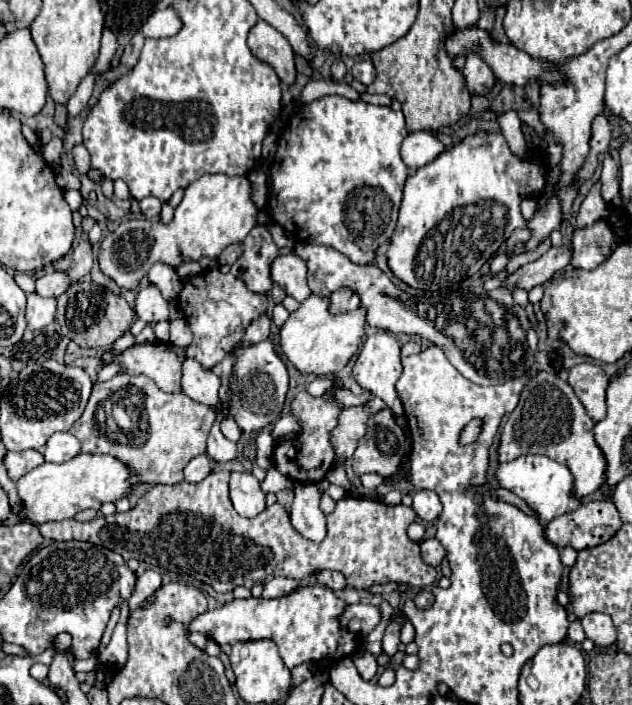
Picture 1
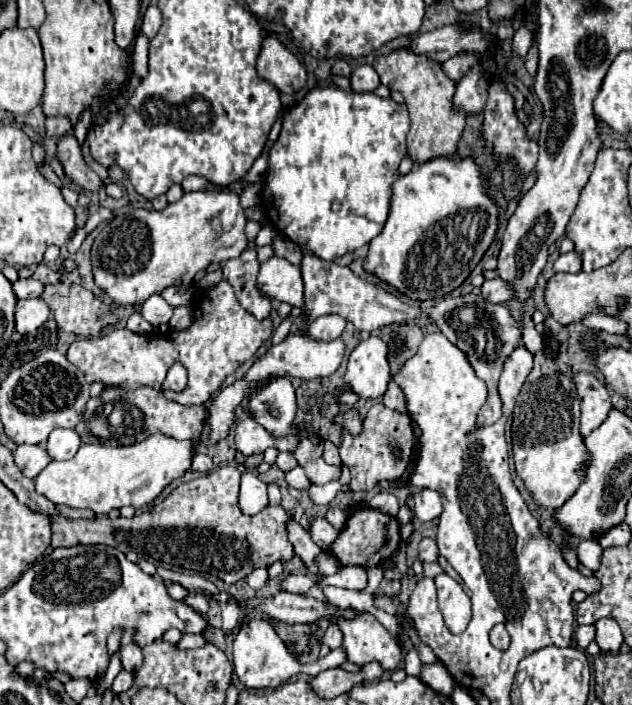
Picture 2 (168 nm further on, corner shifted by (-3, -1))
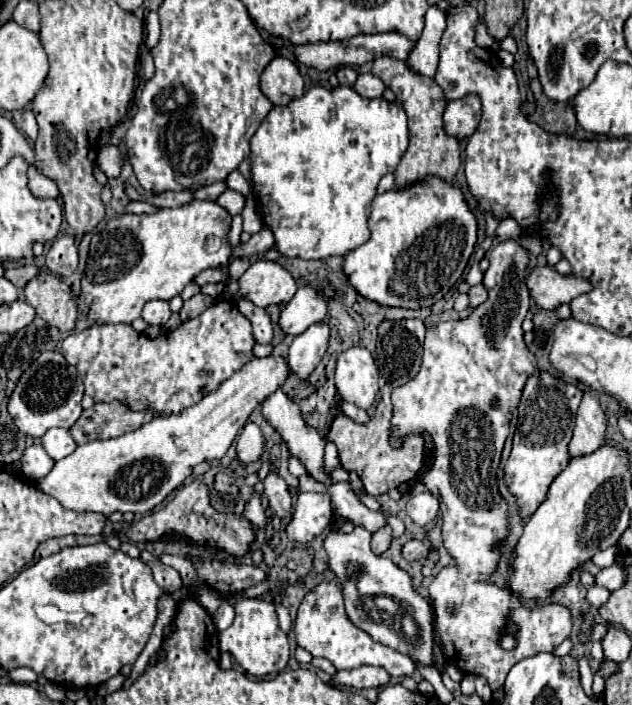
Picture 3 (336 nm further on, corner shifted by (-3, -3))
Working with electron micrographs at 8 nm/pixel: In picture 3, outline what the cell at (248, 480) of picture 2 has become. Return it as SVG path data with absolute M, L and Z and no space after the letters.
M255 491L253 495L251 495L251 499L247 501L247 505L245 505L245 513L243 513L259 531L257 531L257 541L261 543L261 545L265 545L267 543L267 539L265 539L265 533L263 533L263 529L265 529L265 509L263 509L263 505L261 505L261 493L259 491Z

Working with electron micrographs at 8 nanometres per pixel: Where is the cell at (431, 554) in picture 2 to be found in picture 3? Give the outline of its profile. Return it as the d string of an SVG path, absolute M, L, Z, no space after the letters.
M413 539L413 541L405 543L405 547L403 547L403 557L405 557L407 561L425 559L427 555L429 555L429 549L427 549L427 545L425 545L423 541L417 541L417 539Z

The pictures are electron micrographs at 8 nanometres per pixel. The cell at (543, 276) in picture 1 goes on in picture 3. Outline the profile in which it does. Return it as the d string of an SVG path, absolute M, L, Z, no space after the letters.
M475 285L475 287L471 287L469 289L469 299L471 299L471 307L479 307L481 303L485 303L487 301L487 289L485 289L485 285Z

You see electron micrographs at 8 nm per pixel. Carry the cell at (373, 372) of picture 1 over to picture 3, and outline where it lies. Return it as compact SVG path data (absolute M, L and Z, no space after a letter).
M357 345L343 351L337 359L335 385L343 401L369 409L379 393L379 369L369 349Z

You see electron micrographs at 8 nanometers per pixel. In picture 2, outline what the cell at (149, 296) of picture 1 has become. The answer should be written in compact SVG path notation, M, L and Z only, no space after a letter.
M151 295L141 309L141 315L145 321L149 321L153 327L165 325L169 323L169 319L173 317L173 307L161 297L161 295Z

